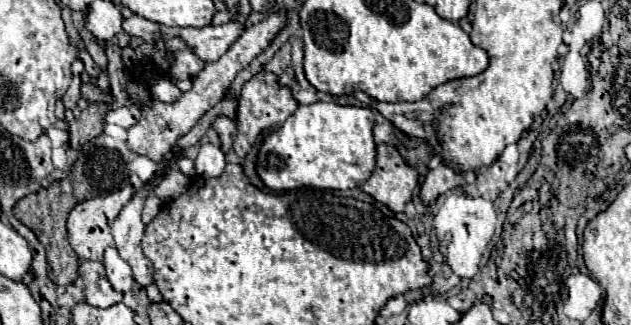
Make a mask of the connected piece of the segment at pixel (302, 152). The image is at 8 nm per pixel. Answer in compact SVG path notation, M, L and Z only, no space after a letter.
M317 101L313 105L299 105L285 123L273 129L261 143L255 171L265 187L273 191L291 191L299 187L317 187L317 189L351 189L359 187L375 167L375 141L373 141L375 117L369 107L343 107L337 103Z

